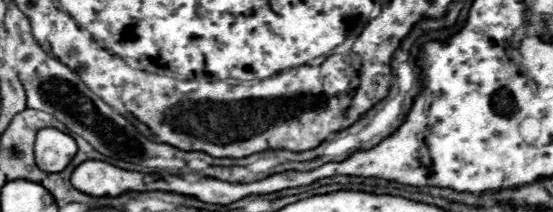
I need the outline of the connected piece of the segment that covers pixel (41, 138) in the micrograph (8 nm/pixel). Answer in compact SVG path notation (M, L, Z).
M40 129L36 135L36 165L46 173L60 173L74 159L76 141L58 129Z

